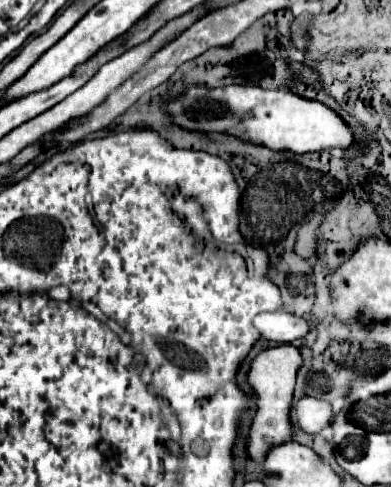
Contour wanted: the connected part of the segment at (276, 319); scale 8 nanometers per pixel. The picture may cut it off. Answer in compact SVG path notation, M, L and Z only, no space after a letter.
M285 311L259 313L253 319L253 325L257 327L263 339L279 341L279 343L291 343L299 337L305 337L309 331L309 323L303 317L295 317Z

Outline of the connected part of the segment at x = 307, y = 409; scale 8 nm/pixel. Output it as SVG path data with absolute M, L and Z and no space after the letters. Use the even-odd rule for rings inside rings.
M303 397L295 405L295 413L297 413L297 425L305 433L327 433L327 431L331 431L333 409L329 403L313 399L313 397Z

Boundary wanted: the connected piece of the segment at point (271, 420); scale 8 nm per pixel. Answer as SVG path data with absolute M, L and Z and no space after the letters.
M281 345L273 349L261 351L249 365L249 385L253 393L257 395L257 409L255 417L251 421L249 433L245 437L245 449L251 459L261 461L265 459L265 453L275 443L283 443L291 439L291 421L289 421L289 407L293 401L293 387L297 369L301 365L301 355L293 345Z

